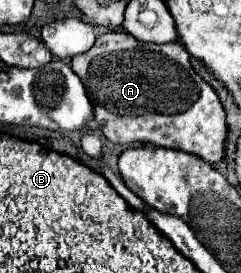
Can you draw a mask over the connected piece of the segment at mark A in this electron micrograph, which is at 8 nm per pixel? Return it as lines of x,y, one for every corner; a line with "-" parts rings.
107,31
97,37
95,45
85,55
75,55
71,59
71,69
81,77
93,105
93,119
101,125
103,135
111,143
141,143
183,149
197,153
207,163
219,163
225,157
225,111
213,87
203,81
191,67
189,53
181,43
141,43
123,31

